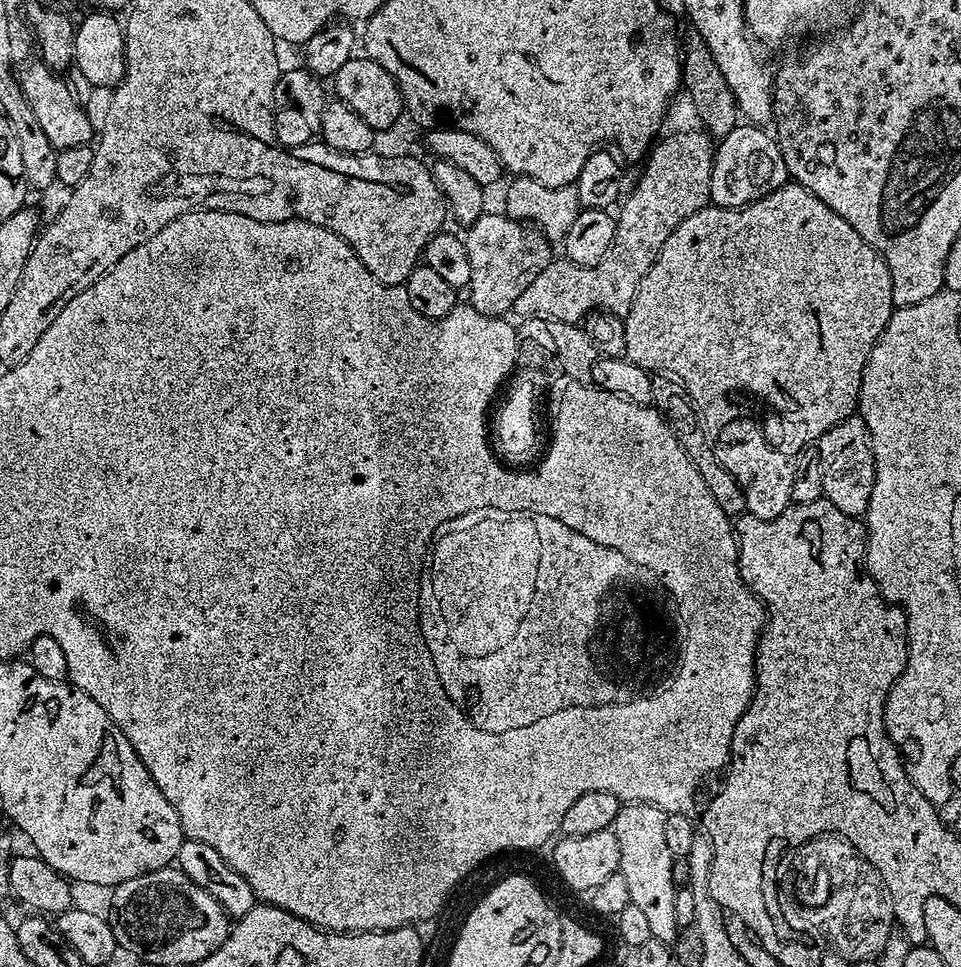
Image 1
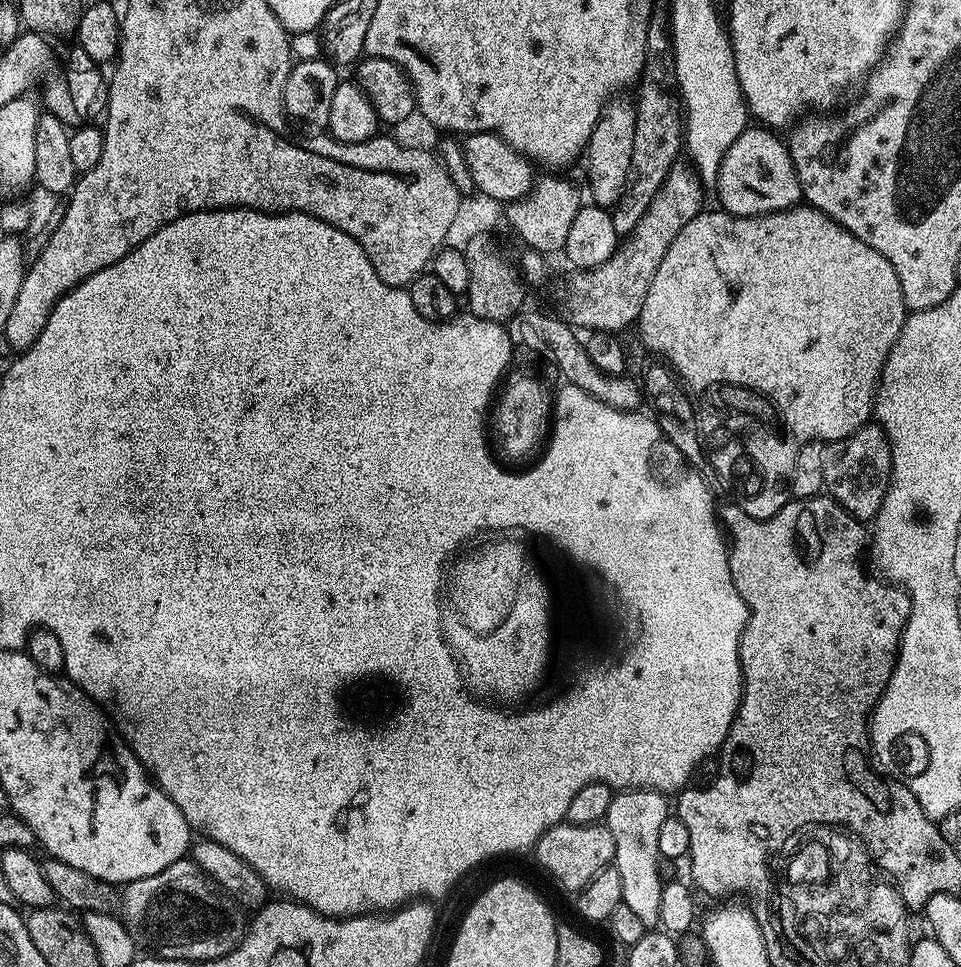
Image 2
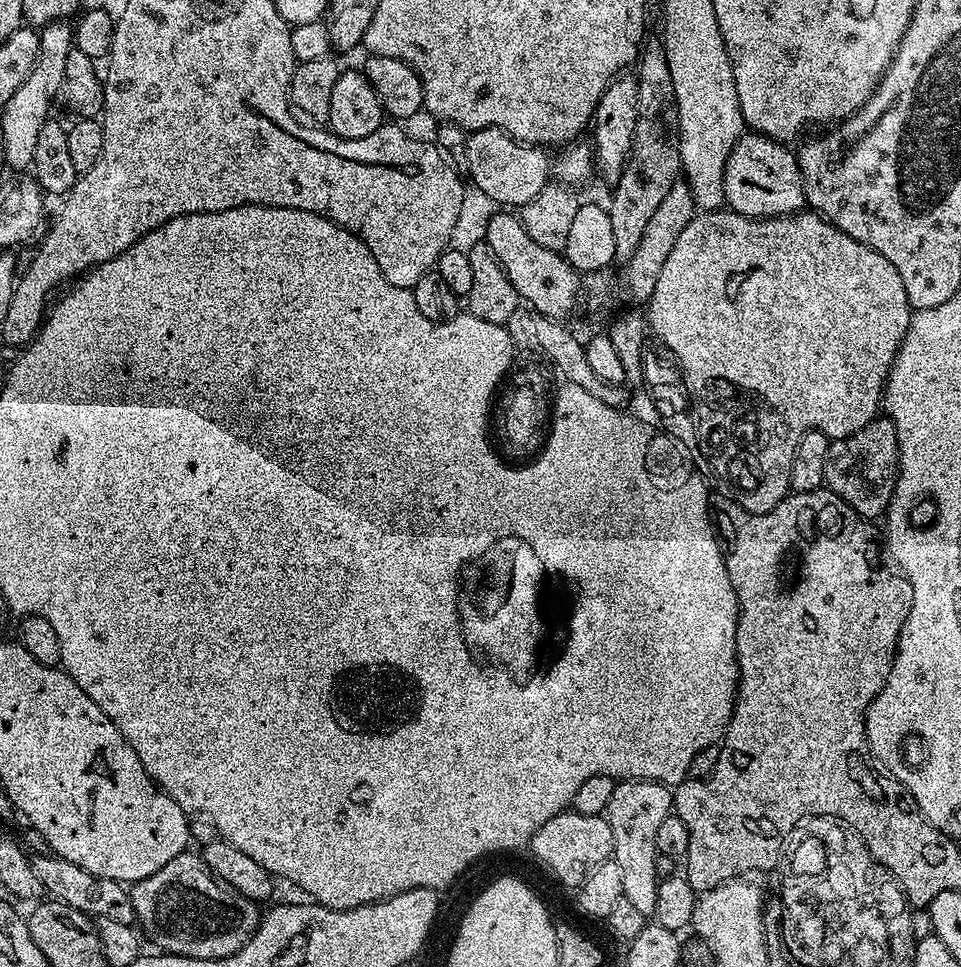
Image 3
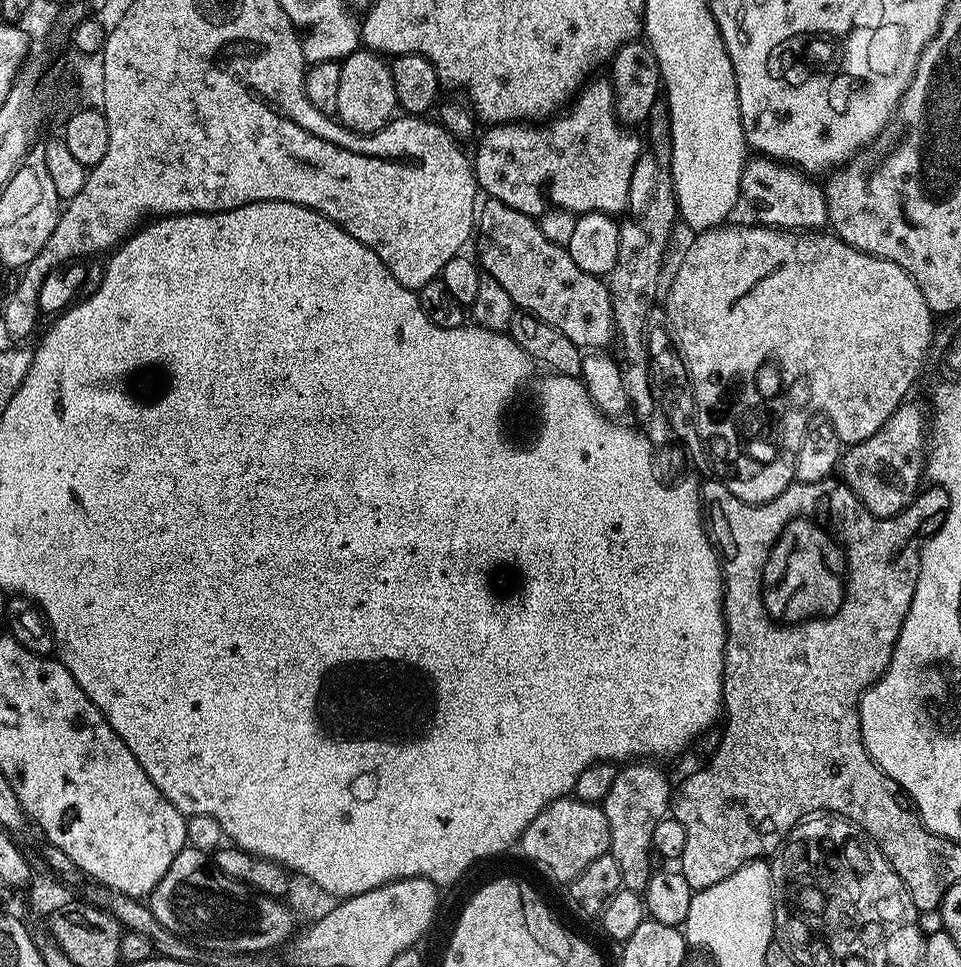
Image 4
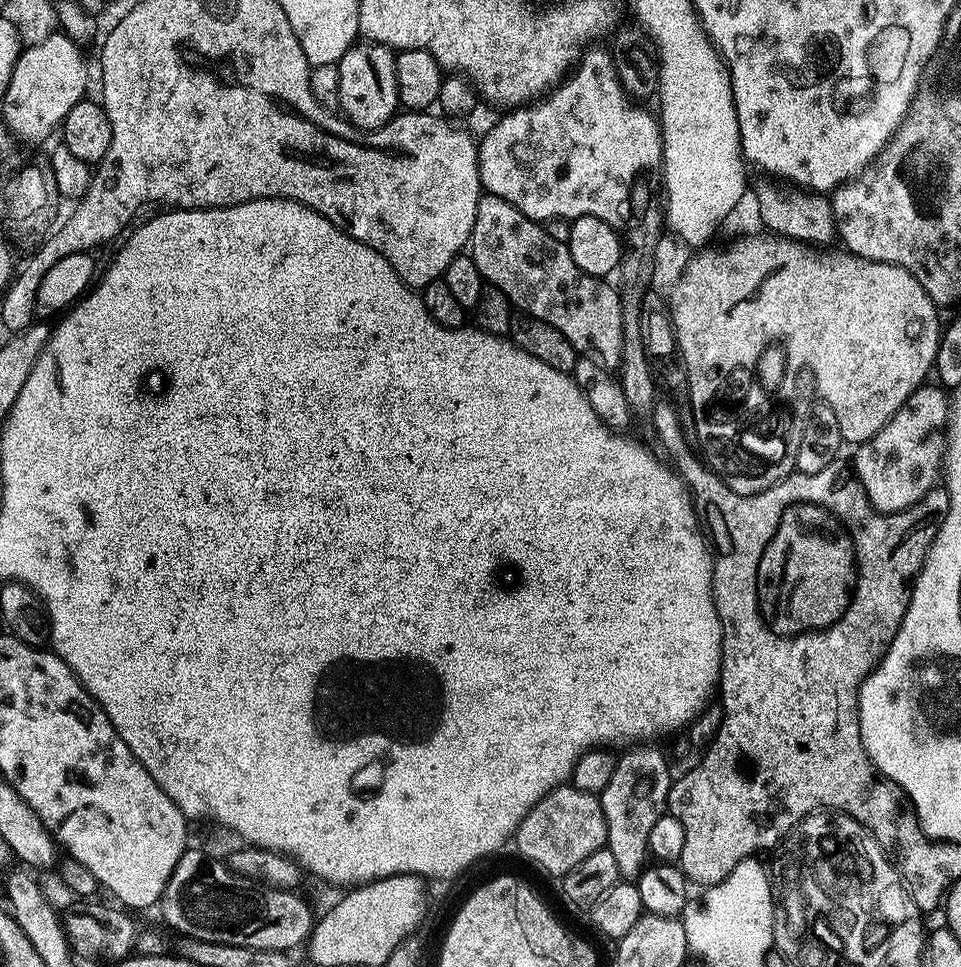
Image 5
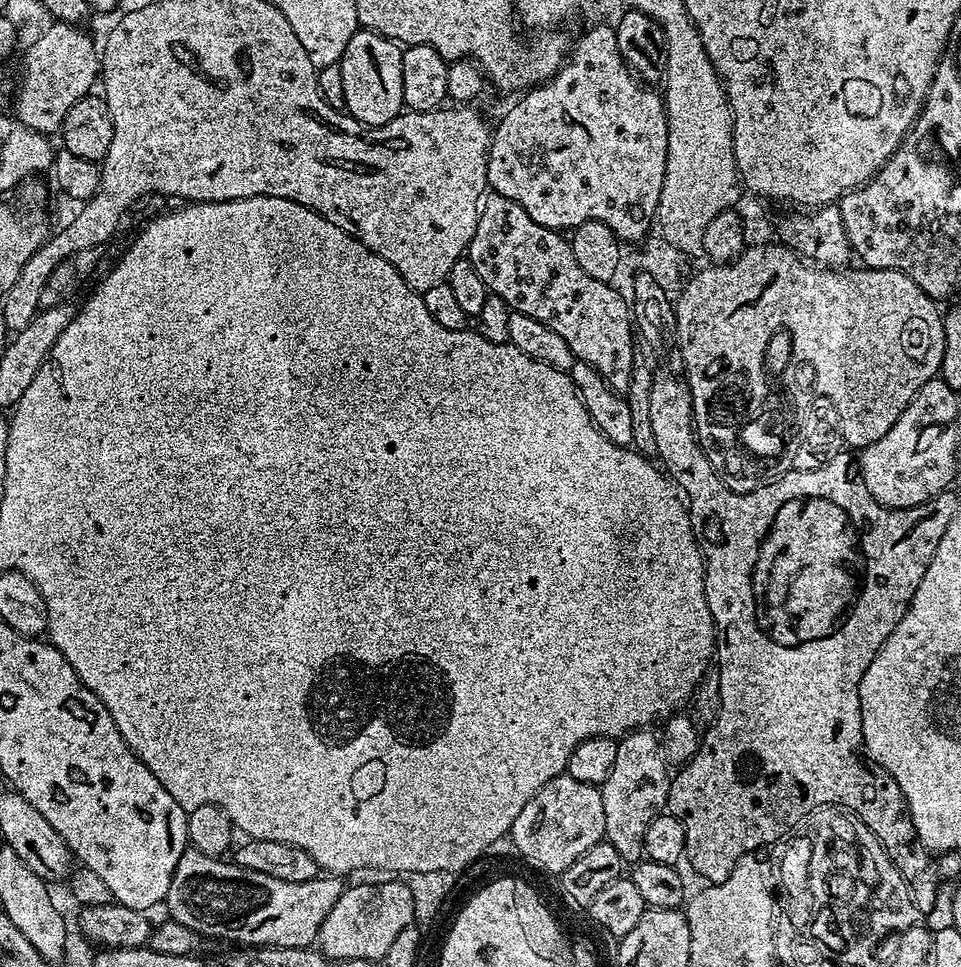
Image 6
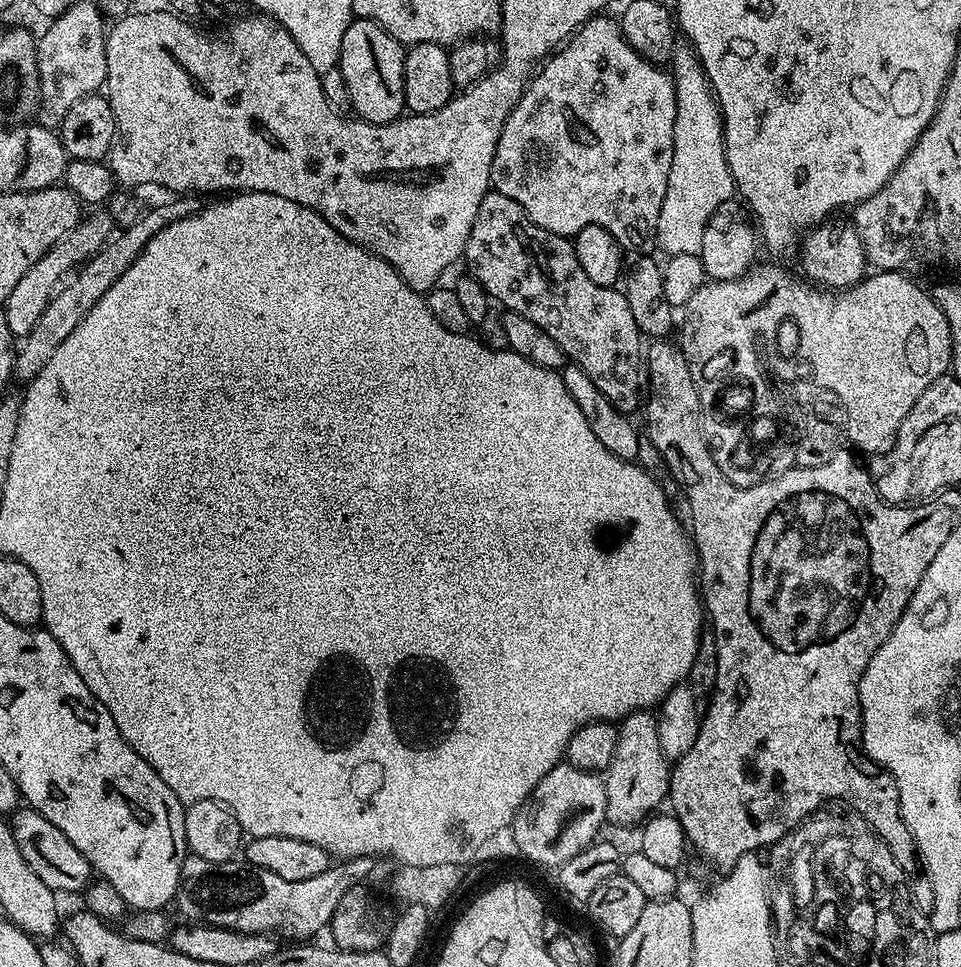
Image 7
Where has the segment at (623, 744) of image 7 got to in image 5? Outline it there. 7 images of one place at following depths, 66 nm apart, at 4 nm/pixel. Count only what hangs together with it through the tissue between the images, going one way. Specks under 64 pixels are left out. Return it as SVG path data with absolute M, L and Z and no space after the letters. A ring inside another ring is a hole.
M632 746L627 751L624 757L621 755L617 759L610 783L598 799L608 827L606 846L618 861L620 879L624 882L636 882L649 863L650 829L660 816L665 815L668 791L672 789L674 776L673 773L668 773L668 764L656 746Z

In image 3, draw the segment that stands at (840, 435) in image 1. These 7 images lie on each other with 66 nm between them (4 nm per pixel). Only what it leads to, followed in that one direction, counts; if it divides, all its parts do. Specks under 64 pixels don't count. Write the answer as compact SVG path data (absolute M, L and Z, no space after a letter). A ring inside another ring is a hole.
M877 418L853 436L834 440L826 458L824 483L869 522L876 522L888 511L892 492L896 489L896 473L900 467L900 447L891 420Z

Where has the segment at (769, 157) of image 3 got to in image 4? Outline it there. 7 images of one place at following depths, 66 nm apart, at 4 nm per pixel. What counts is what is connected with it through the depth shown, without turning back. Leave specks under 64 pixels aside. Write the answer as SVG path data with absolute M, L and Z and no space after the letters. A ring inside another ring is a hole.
M773 158L749 159L740 174L740 195L743 203L756 211L755 219L761 225L789 230L820 230L828 224L828 207L824 198L824 189L819 183L811 184L801 169Z

